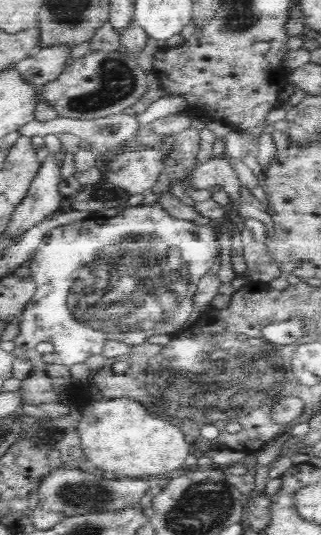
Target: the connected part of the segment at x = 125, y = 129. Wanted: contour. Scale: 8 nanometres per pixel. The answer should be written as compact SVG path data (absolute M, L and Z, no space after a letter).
M129 109L116 114L108 114L108 116L100 116L92 119L70 118L60 115L51 120L36 120L34 118L34 120L26 122L26 124L22 124L17 131L22 136L29 137L34 135L41 135L43 137L45 134L58 134L63 132L72 133L73 135L79 136L81 140L87 140L96 153L102 154L114 146L118 147L124 144L124 142L132 140L138 130L140 130L140 123L138 114Z

